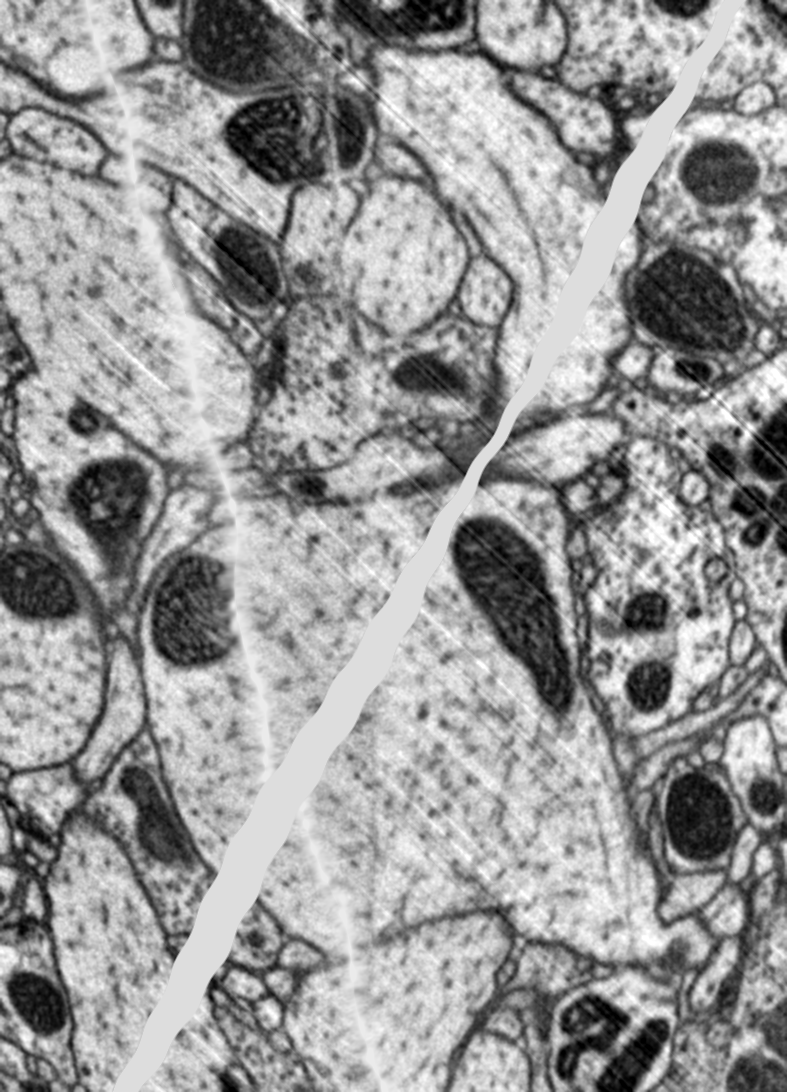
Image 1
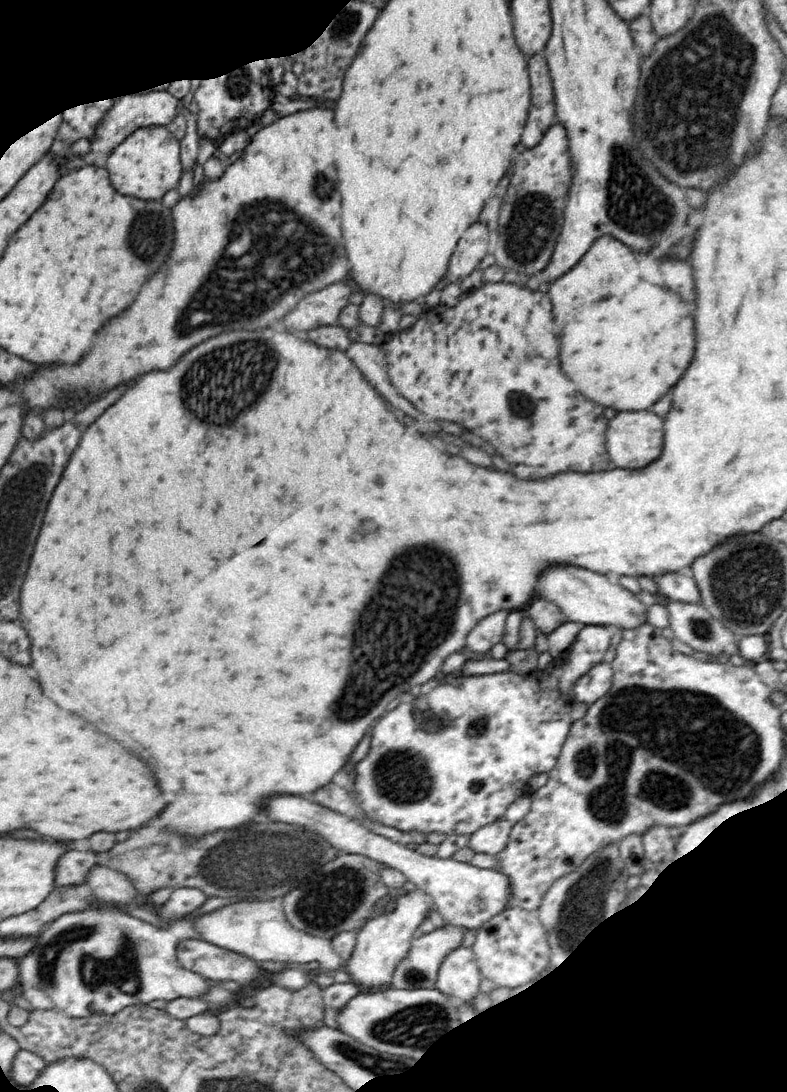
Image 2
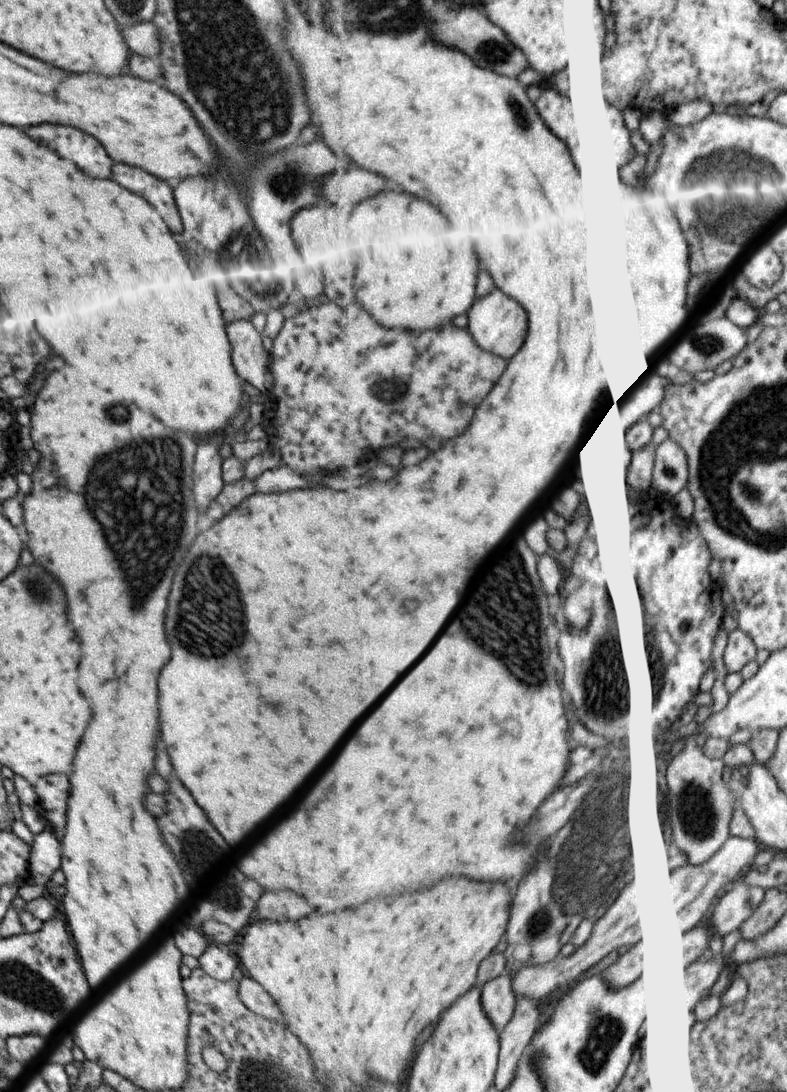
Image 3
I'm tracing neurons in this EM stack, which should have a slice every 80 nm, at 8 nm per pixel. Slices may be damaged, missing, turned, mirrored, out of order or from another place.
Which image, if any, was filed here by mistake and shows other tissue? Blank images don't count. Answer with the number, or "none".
none

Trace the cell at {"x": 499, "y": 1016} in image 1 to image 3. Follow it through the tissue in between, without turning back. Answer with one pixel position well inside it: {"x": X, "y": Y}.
{"x": 500, "y": 999}

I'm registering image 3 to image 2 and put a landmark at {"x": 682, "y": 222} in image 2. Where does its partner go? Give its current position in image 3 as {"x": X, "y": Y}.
{"x": 330, "y": 148}

